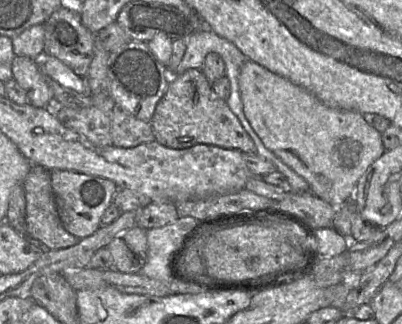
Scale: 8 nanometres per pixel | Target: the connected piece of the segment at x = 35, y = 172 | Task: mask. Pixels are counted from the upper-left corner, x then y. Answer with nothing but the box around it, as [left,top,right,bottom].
[22,165,80,250]

